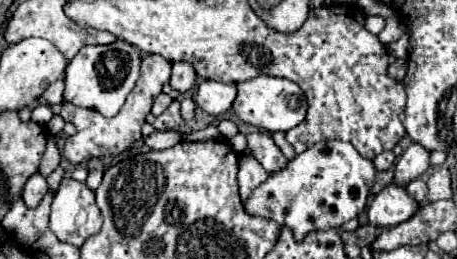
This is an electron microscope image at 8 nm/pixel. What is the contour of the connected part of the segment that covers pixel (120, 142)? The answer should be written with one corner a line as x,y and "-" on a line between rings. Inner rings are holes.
147,54
141,60
141,76
135,84
135,88
131,90
131,94
127,96
123,108
119,110
117,116
113,118
105,118
95,110
87,110
87,108
79,108
75,104
63,102
61,108
61,118
65,122
75,124
77,134
69,136
63,148
63,156
71,162
71,164
83,164
89,158
101,158
101,156
111,156
111,154
121,154
123,150
127,150
133,142
141,140
141,126
145,124
145,116
151,112
151,104
155,100
157,94
161,94
163,82
169,82
171,76
171,62
167,58
161,58
157,54

